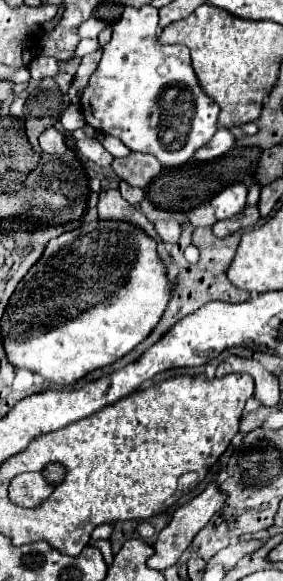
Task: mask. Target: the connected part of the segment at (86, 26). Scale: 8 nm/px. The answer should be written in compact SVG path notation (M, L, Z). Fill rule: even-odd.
M92 16L88 21L84 21L84 23L80 25L80 37L88 37L88 35L94 35L94 37L96 37L102 29L110 26L112 26L111 23L104 22Z

